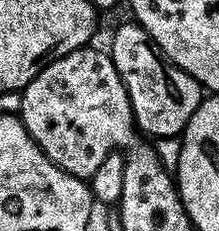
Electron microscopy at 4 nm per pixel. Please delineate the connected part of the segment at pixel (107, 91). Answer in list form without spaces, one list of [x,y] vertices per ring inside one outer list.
[[[95,46],[78,48],[57,58],[52,64],[45,65],[37,74],[37,78],[33,78],[33,82],[29,82],[29,86],[23,89],[18,100],[17,112],[28,134],[57,167],[74,176],[90,178],[97,166],[105,162],[109,153],[128,150],[127,148],[133,147],[139,138],[141,139],[125,82],[108,53],[103,50],[98,52]]]

